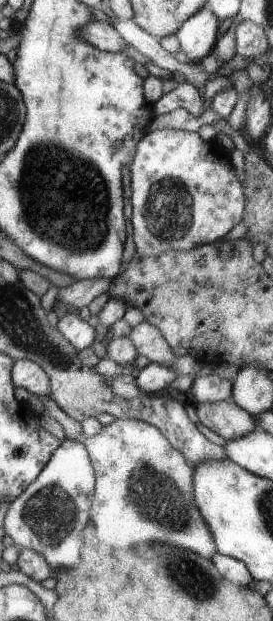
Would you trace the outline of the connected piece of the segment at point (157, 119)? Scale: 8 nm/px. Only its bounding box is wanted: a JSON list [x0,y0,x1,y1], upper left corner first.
[150,108,222,132]

